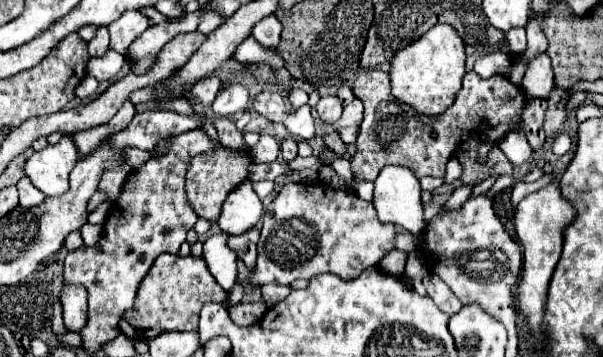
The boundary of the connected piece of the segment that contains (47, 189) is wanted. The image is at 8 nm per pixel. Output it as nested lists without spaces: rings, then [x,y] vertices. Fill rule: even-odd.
[[[65,134],[57,144],[47,144],[25,162],[25,174],[47,196],[63,196],[69,190],[69,174],[77,164],[77,144]]]

